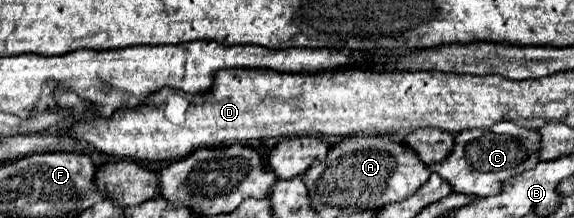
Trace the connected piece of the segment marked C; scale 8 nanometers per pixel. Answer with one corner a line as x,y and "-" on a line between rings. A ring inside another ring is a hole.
497,122
491,128
465,130
457,134
457,142
453,146
453,154
441,162
441,166
429,166
433,172
441,174
441,178
449,180
455,192
475,194
475,196
491,196
503,190
503,184
517,174
533,170
541,158
541,134
537,130
529,130
517,126
515,122

